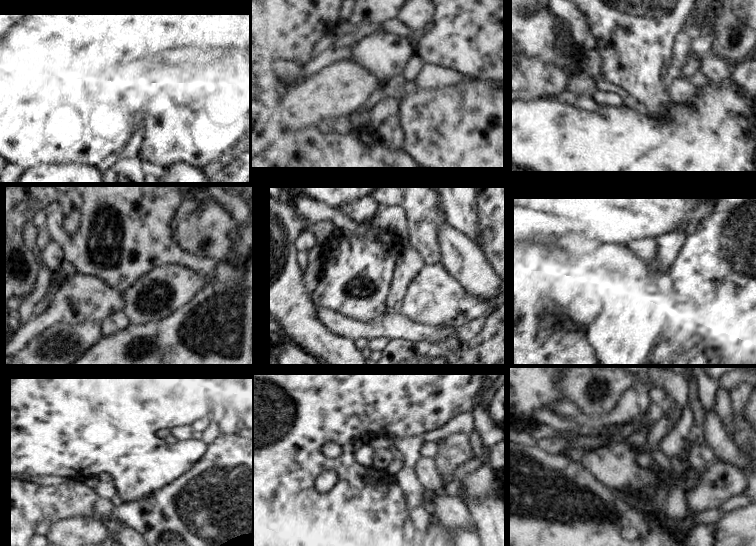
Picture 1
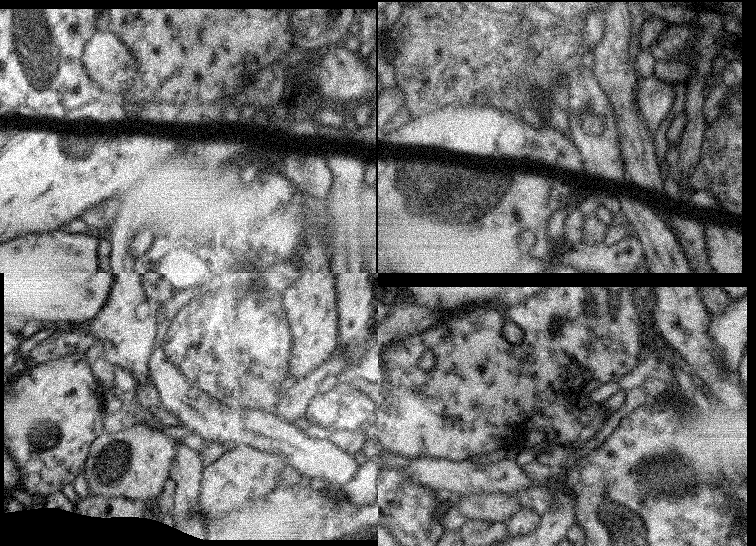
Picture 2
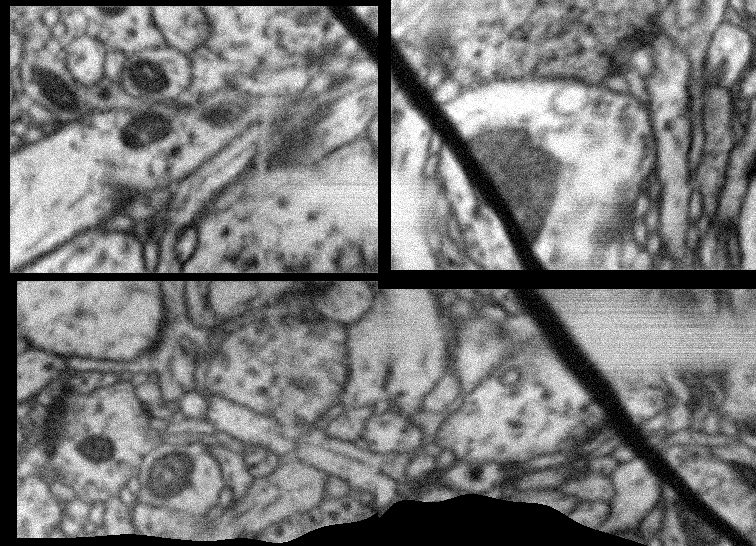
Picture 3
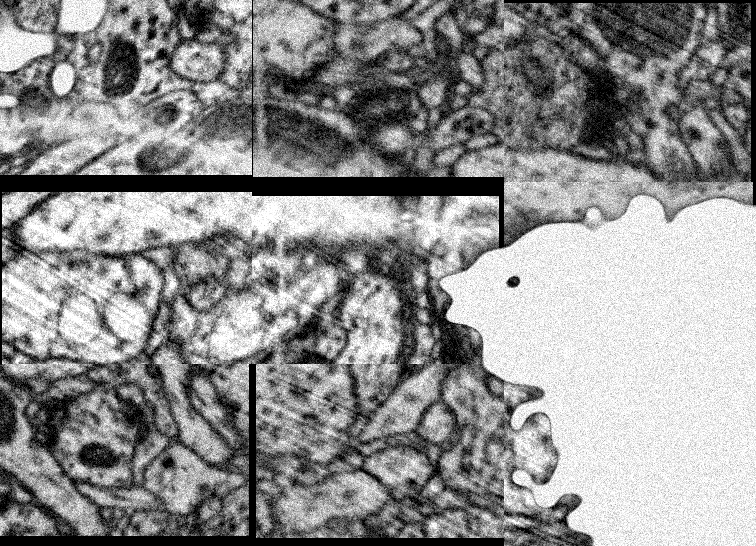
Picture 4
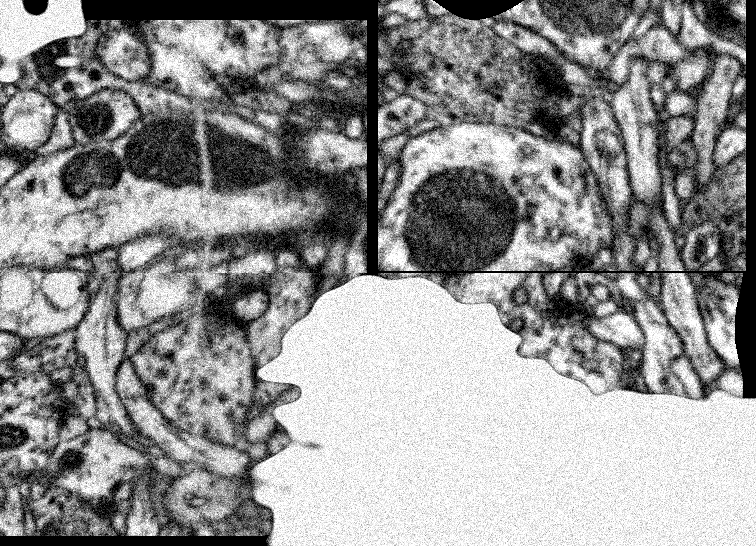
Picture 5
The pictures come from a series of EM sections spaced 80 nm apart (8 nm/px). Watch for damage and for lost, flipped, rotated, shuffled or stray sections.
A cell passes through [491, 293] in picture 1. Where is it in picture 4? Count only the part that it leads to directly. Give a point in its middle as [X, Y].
[195, 433]

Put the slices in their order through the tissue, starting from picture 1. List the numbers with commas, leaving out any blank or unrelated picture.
1, 4, 5, 2, 3

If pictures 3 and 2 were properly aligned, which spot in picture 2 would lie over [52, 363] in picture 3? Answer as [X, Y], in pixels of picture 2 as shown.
[16, 327]

